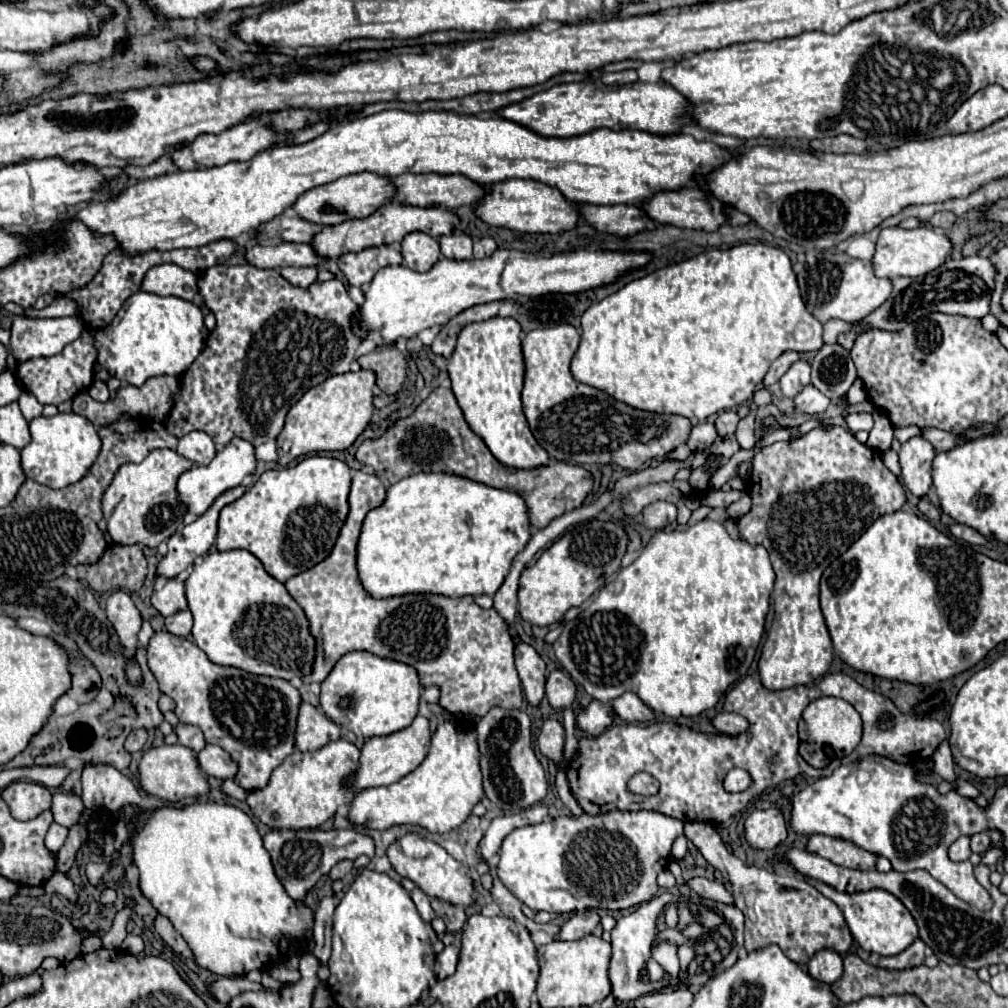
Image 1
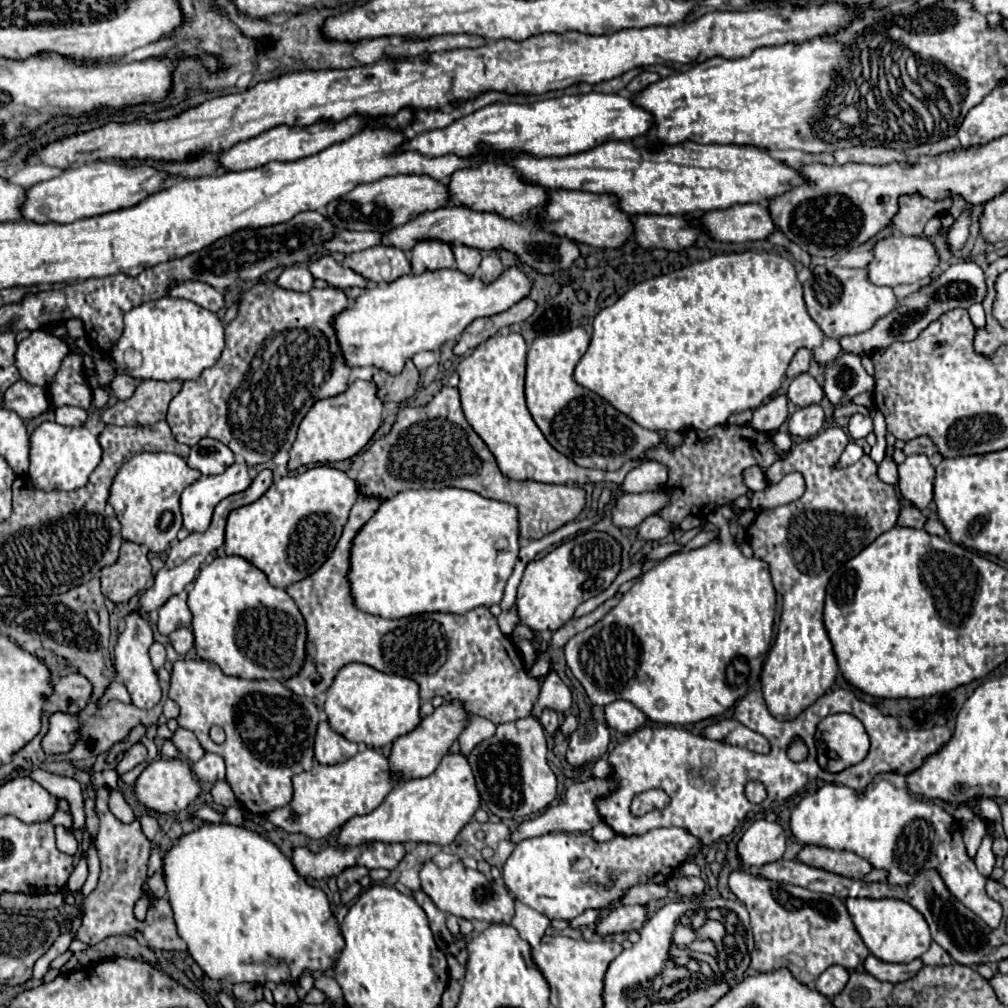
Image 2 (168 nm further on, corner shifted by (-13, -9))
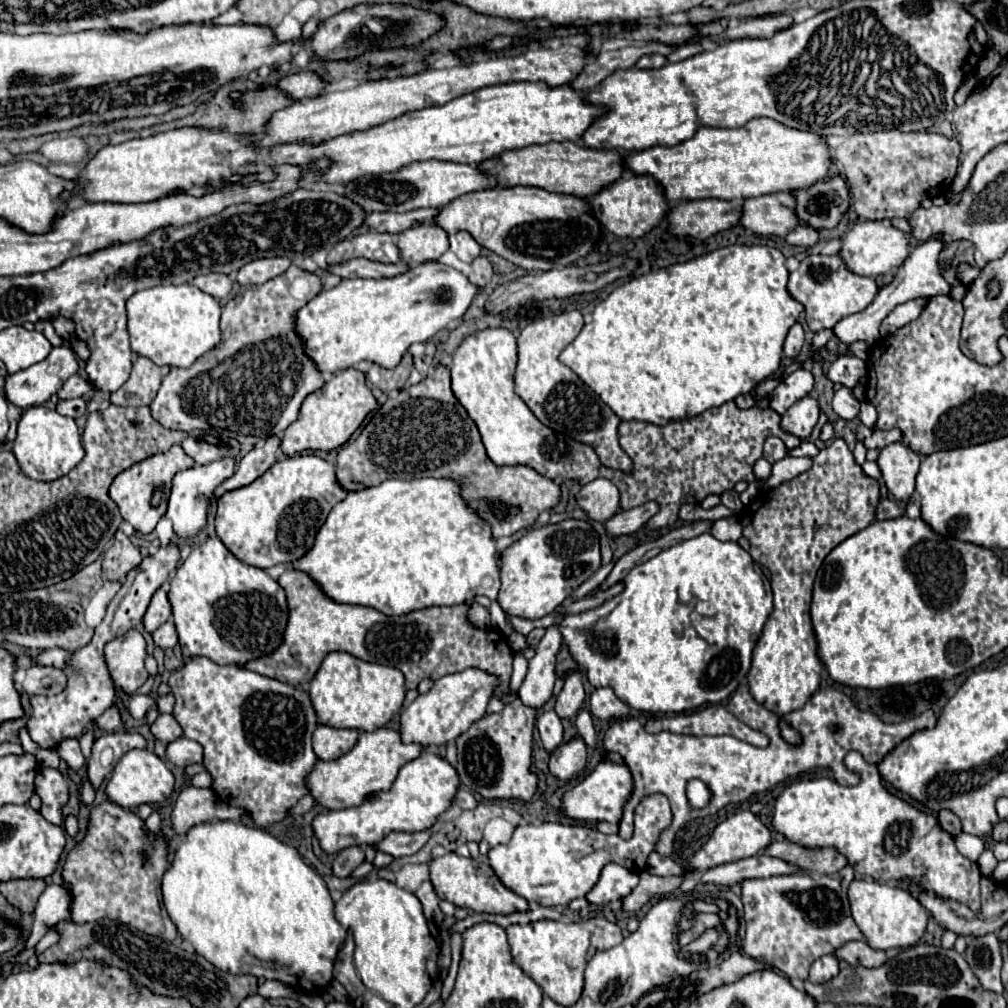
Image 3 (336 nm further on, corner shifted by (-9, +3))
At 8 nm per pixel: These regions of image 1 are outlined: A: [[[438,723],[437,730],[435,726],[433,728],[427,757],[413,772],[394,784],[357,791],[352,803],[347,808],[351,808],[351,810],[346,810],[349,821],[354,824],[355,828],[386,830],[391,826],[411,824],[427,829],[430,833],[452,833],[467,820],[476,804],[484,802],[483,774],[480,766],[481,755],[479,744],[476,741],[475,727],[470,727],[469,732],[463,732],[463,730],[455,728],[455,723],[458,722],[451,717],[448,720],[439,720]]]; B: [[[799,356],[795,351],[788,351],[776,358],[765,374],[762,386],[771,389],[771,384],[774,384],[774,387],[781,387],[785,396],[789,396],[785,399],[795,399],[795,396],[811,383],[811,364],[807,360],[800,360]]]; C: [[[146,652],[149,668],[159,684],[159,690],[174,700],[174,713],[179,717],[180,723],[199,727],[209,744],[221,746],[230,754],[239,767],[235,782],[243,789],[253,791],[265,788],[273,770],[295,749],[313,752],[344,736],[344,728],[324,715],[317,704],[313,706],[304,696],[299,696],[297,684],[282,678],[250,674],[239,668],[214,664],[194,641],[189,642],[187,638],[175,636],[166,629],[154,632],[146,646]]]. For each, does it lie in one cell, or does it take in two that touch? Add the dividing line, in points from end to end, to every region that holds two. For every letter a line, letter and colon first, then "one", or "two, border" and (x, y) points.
A: one
B: two, border (799, 360), (797, 359), (782, 374), (776, 383), (777, 385)
C: two, border (303, 698), (298, 706), (295, 721), (295, 748)

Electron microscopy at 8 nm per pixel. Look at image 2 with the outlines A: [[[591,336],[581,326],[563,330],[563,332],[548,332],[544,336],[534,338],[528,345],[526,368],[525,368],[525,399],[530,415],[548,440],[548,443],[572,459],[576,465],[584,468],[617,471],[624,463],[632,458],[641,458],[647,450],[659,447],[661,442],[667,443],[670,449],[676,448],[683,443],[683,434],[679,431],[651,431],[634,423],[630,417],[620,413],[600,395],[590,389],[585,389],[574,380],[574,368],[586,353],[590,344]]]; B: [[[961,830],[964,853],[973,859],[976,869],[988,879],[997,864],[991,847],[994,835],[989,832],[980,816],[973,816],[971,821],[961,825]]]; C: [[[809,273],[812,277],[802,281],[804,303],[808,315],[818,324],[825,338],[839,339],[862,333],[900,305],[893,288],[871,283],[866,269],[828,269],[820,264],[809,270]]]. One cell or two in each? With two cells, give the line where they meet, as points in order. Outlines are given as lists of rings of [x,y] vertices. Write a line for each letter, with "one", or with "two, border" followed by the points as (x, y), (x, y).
A: one
B: two, border (989, 832), (981, 839), (973, 858)
C: one

